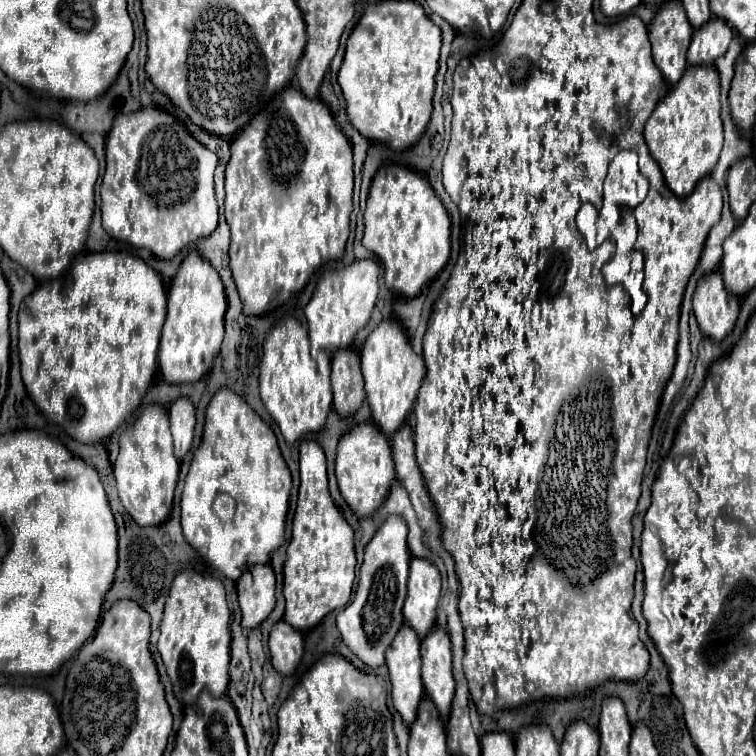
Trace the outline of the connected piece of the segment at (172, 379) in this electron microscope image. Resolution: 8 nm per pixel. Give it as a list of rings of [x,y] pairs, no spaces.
[[[190,253],[172,279],[168,293],[168,317],[158,349],[160,375],[166,383],[196,383],[206,373],[210,373],[210,367],[214,365],[224,339],[224,313],[226,295],[218,273],[214,271],[214,267],[210,267],[210,263],[198,257],[198,253]]]

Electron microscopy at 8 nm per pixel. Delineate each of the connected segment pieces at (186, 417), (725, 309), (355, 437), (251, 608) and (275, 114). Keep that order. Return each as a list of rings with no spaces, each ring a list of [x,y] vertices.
[[[178,399],[170,405],[168,409],[170,417],[170,431],[172,431],[172,441],[174,441],[174,455],[182,459],[194,441],[194,405],[190,399]]]
[[[720,273],[704,275],[694,291],[692,301],[702,335],[710,337],[712,341],[722,341],[734,329],[740,301],[726,291]]]
[[[358,425],[340,439],[338,457],[336,457],[336,477],[344,501],[358,517],[370,519],[380,509],[380,505],[386,501],[392,481],[396,479],[396,473],[394,473],[390,443],[376,425],[372,427]]]
[[[254,565],[238,581],[238,603],[242,609],[242,627],[248,631],[260,623],[276,607],[276,579],[268,565]]]
[[[292,87],[284,89],[278,93],[272,103],[268,105],[266,111],[258,113],[248,127],[238,133],[238,137],[230,145],[232,157],[226,165],[226,199],[224,199],[224,209],[226,209],[226,221],[230,225],[230,267],[232,267],[232,277],[236,281],[240,299],[246,307],[246,315],[264,315],[266,311],[272,311],[270,305],[274,303],[286,303],[294,295],[298,295],[310,275],[322,267],[328,261],[338,261],[344,257],[346,251],[346,241],[350,235],[350,213],[352,213],[352,187],[354,187],[354,173],[352,173],[352,145],[336,125],[328,105],[320,99],[308,99],[302,95],[302,91],[296,91]]]

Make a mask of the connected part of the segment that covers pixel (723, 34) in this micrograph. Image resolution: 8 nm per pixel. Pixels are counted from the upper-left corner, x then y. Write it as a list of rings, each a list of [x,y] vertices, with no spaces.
[[[710,19],[692,35],[692,43],[686,55],[688,65],[712,65],[718,57],[726,53],[732,37],[734,33],[724,19]]]

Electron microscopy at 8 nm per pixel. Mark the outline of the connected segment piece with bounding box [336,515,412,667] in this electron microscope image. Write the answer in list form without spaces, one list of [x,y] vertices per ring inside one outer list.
[[[392,515],[384,521],[364,549],[364,563],[360,567],[360,581],[354,601],[336,615],[342,641],[368,667],[384,665],[384,653],[404,625],[402,605],[406,599],[410,559],[412,555],[406,547],[406,523],[404,519]]]

